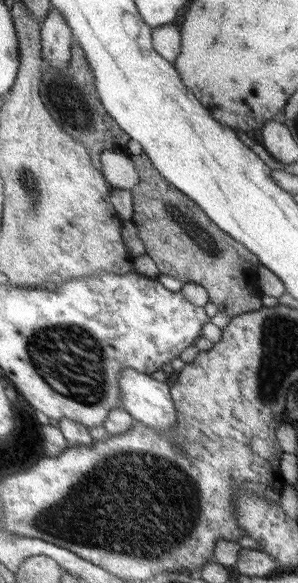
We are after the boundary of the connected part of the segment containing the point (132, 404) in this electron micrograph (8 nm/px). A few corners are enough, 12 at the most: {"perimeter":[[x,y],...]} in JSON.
{"perimeter":[[120,370],[121,402],[134,420],[170,434],[177,407],[166,383]]}

